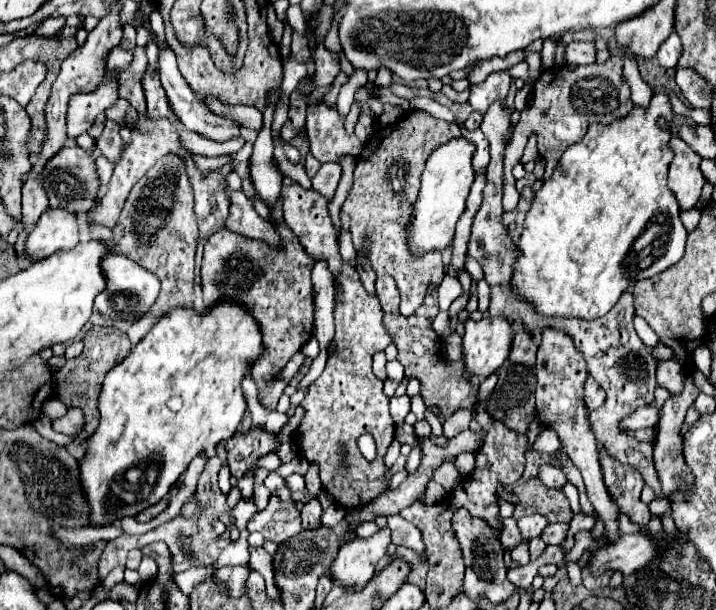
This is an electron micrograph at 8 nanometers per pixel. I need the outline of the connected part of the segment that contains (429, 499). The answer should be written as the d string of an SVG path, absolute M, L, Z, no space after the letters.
M430 480L421 502L425 505L434 505L445 499L447 494L447 491L440 484Z

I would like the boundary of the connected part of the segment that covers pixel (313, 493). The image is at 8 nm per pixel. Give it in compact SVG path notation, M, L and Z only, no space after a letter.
M310 465L310 469L306 471L304 479L306 479L306 491L308 491L308 495L310 497L318 497L320 491L322 491L322 483L320 483L320 477L318 477L318 467Z

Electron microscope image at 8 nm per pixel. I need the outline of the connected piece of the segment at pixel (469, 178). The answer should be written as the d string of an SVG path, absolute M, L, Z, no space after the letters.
M464 137L452 139L446 145L440 145L432 157L426 163L426 169L422 173L422 185L418 199L412 209L412 217L406 225L408 229L408 251L412 257L422 257L428 251L442 251L448 247L454 239L454 227L460 219L460 215L466 211L466 197L470 191L470 185L474 181L474 169L472 169L472 153L474 145L468 143Z

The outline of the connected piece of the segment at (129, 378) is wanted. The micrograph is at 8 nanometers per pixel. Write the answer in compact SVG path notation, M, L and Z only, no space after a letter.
M226 301L226 303L214 305L212 309L208 309L204 313L198 313L194 309L172 309L146 333L146 337L132 349L132 353L120 365L116 365L112 371L108 371L108 375L102 381L102 391L98 397L98 411L100 411L98 429L88 437L84 457L78 459L82 493L90 505L90 525L102 527L102 525L112 525L114 521L118 521L122 517L136 517L140 511L144 511L150 505L156 505L162 497L168 495L170 487L180 479L180 475L188 469L188 465L194 457L204 453L206 459L210 459L216 455L216 445L230 439L242 421L242 415L246 411L246 401L244 401L240 383L242 383L244 373L250 369L252 361L256 357L260 357L260 353L262 353L260 329L256 329L256 323L252 321L252 317L248 317L248 313L244 313L244 309L240 309L238 305L228 305L228 301Z

